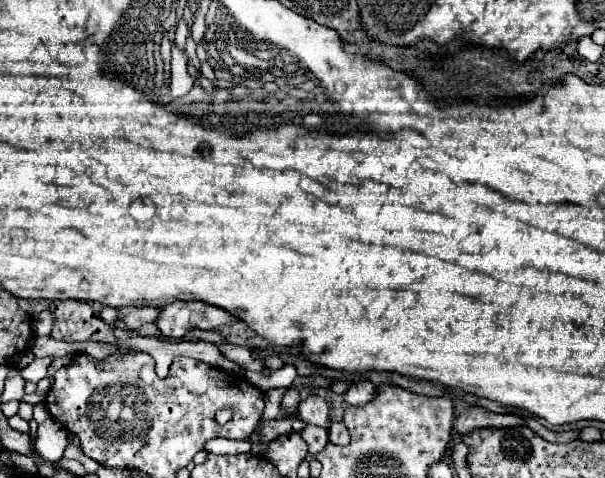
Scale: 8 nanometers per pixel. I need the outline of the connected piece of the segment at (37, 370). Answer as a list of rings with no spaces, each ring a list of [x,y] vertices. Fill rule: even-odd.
[[[47,357],[47,359],[33,359],[27,367],[21,369],[23,379],[25,379],[25,381],[33,381],[33,383],[37,383],[39,379],[47,377],[47,367],[49,367],[49,363],[51,363],[49,357]]]

